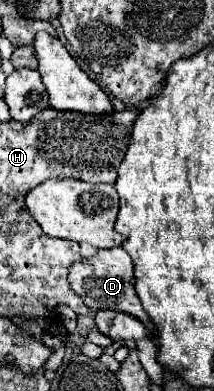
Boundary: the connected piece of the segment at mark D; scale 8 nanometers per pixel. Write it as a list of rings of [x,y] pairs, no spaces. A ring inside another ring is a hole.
[[[122,247],[98,249],[98,253],[94,257],[82,257],[80,261],[76,261],[72,265],[72,269],[68,273],[68,281],[70,281],[70,287],[74,289],[74,293],[84,299],[84,305],[88,309],[92,309],[92,311],[116,309],[116,311],[130,313],[130,315],[138,317],[152,331],[152,323],[148,321],[148,315],[144,313],[144,309],[136,297],[136,291],[134,291],[132,267],[134,267],[132,259]]]

